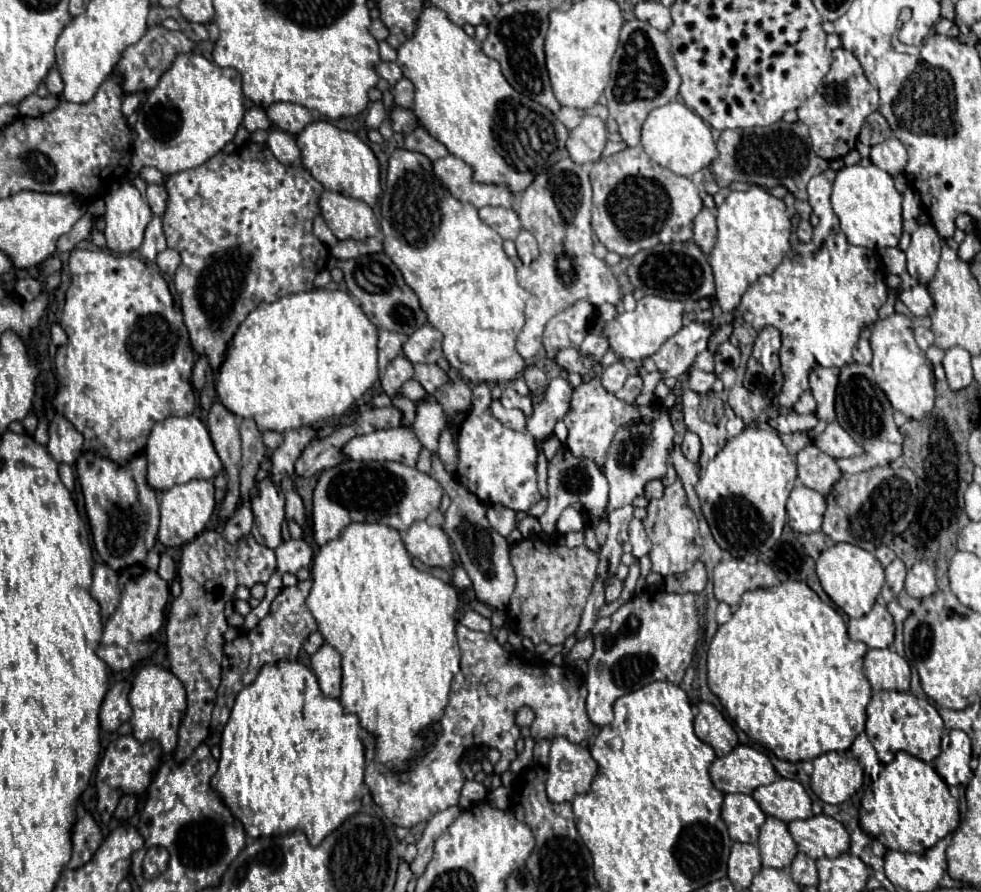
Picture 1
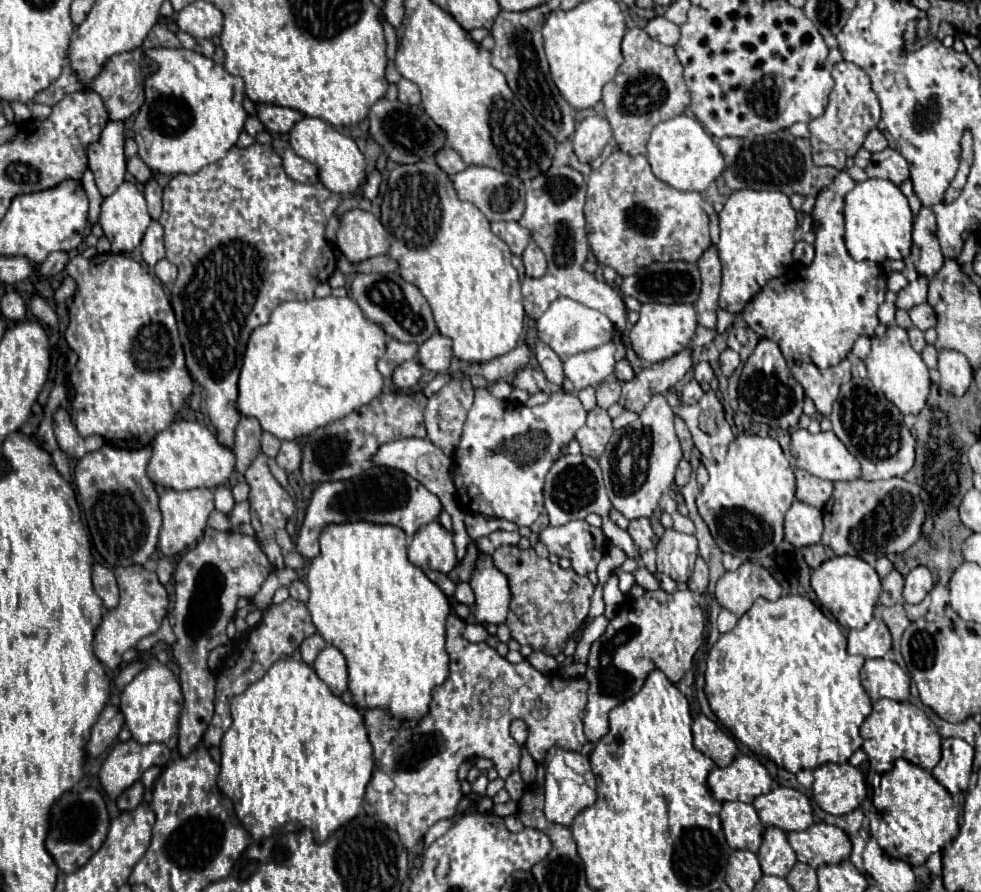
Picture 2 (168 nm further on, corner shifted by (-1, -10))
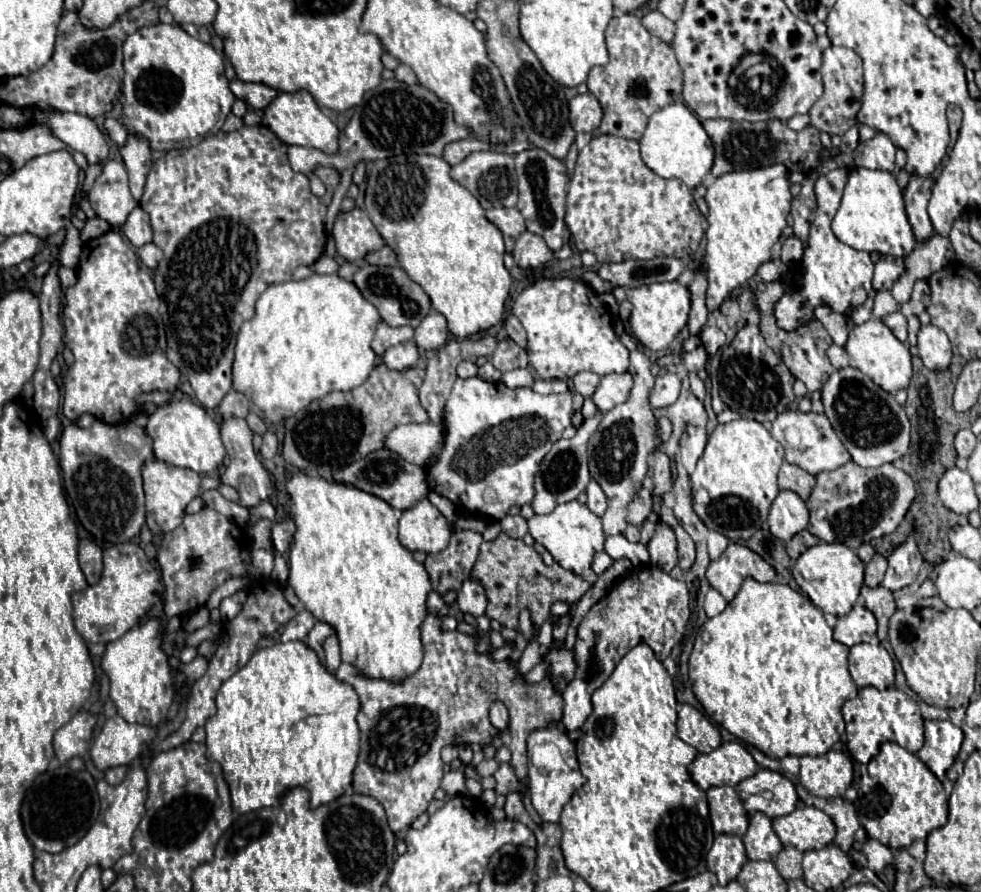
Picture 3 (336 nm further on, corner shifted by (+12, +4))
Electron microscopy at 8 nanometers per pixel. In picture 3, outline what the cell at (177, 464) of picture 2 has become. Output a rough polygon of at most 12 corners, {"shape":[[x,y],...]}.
{"shape":[[189,399],[149,415],[157,459],[211,473],[225,457],[219,425]]}

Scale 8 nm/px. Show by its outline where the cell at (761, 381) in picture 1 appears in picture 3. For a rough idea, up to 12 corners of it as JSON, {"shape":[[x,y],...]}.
{"shape":[[745,325],[719,367],[723,403],[773,421],[795,377]]}

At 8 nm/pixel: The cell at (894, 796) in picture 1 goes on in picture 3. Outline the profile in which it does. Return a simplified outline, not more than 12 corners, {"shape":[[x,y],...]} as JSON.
{"shape":[[883,743],[860,780],[871,839],[905,849],[947,823],[927,765]]}

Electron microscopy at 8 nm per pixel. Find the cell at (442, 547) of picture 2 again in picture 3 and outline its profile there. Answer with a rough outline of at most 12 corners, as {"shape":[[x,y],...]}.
{"shape":[[427,497],[405,509],[399,541],[439,553],[451,525]]}

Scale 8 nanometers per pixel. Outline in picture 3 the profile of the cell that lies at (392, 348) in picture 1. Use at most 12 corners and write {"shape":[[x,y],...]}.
{"shape":[[379,323],[373,351],[383,355],[389,347],[409,341],[413,327]]}

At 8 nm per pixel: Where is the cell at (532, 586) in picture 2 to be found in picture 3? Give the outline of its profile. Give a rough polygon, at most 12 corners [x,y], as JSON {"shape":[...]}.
{"shape":[[501,533],[483,541],[471,579],[487,617],[539,629],[555,601],[575,605],[585,579]]}

